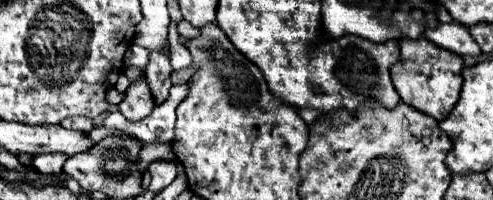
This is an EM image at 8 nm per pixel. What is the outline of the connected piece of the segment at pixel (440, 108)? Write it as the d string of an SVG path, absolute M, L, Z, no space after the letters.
M404 38L400 40L400 60L390 66L390 74L392 74L394 88L400 94L404 104L440 122L448 116L448 112L452 112L452 106L460 98L462 68L464 68L464 62L458 54L446 52L444 48L432 44L426 38L418 38L418 40Z

